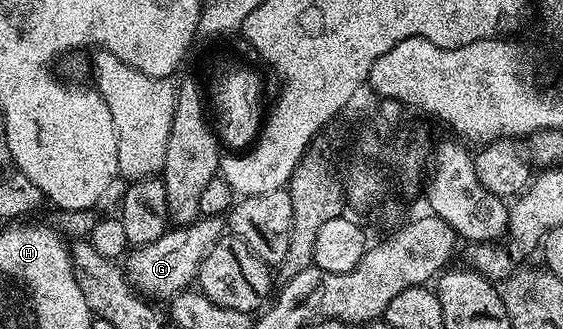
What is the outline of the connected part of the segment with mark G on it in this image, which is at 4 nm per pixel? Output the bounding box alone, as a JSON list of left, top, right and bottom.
[126,217,226,301]

